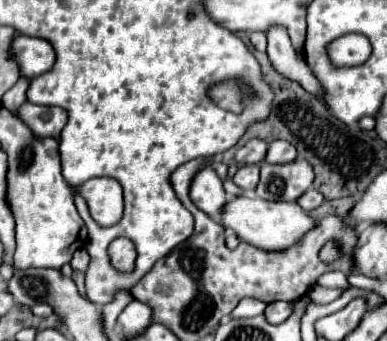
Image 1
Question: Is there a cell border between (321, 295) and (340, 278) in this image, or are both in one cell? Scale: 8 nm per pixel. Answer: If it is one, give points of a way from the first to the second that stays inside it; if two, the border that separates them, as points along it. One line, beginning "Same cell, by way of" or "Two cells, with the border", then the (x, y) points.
Two cells, with the border (317, 283), (318, 285), (321, 285), (325, 288), (343, 289), (344, 292)

